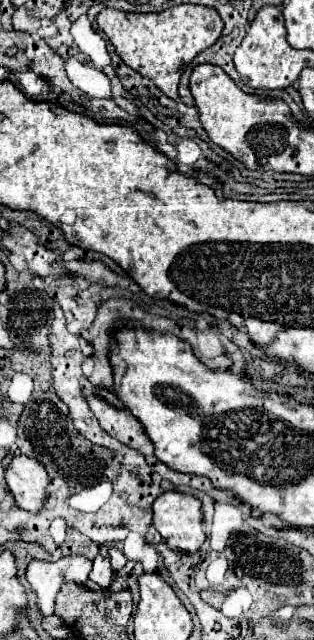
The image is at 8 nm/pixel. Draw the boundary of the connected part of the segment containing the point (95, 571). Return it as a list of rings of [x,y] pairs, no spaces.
[[[96,556],[94,558],[94,568],[90,572],[90,580],[100,584],[102,588],[108,588],[110,582],[112,582],[112,576],[114,576],[114,570],[108,562],[108,556]]]

